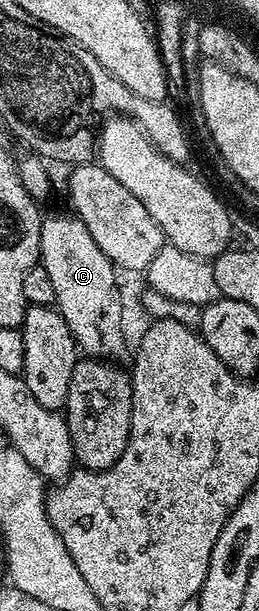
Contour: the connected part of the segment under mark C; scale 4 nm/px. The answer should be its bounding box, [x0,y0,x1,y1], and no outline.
[40,214,124,361]

